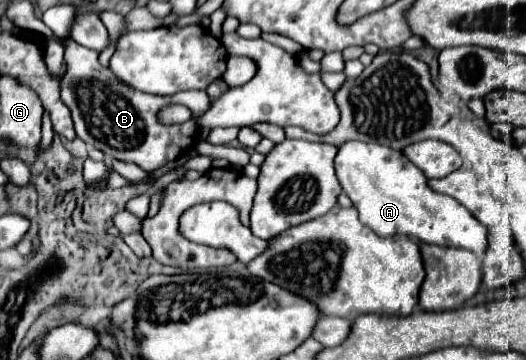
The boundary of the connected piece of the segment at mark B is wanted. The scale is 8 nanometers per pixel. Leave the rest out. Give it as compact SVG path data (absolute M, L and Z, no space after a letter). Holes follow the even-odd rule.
M59 39L65 45L65 75L61 79L61 97L69 107L75 123L77 137L95 149L103 151L107 157L135 163L143 171L153 173L155 169L165 167L175 161L191 147L195 147L199 137L199 117L211 107L211 99L205 91L181 91L175 95L149 95L129 85L121 83L109 69L101 67L95 51L77 45L69 39ZM177 101L187 105L193 117L187 123L165 127L155 119L155 113L167 103Z

